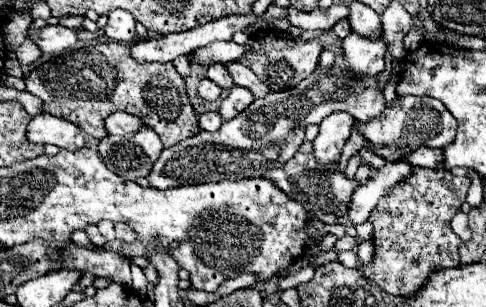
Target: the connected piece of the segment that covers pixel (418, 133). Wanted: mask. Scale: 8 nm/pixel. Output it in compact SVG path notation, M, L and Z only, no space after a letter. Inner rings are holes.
M398 96L392 108L384 110L382 118L376 118L360 130L370 140L370 150L384 156L386 160L400 160L408 152L418 150L420 146L438 148L438 134L456 134L456 118L432 98L416 98L416 96Z

